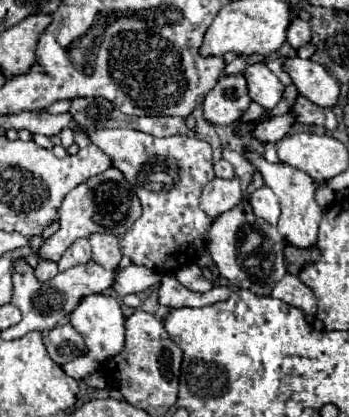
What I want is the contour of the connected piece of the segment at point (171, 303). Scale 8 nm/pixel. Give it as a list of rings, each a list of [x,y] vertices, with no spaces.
[[[165,275],[161,279],[161,287],[159,287],[159,303],[177,309],[177,307],[205,307],[205,305],[213,305],[219,301],[227,301],[231,297],[233,289],[231,287],[221,287],[221,285],[213,285],[209,291],[205,293],[197,293],[191,291],[187,287],[183,287],[175,275]]]

